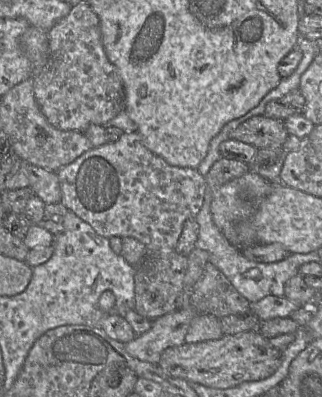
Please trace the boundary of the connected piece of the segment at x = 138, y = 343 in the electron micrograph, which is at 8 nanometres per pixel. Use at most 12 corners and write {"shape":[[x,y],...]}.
{"shape":[[191,306],[152,321],[126,343],[136,359],[158,364],[185,343],[197,314]]}

